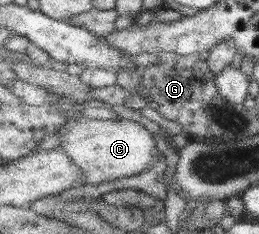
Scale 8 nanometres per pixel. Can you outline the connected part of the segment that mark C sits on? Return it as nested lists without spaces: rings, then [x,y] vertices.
[[[90,115],[80,120],[70,120],[57,132],[61,136],[59,149],[71,158],[71,161],[83,172],[84,184],[118,183],[128,176],[139,174],[150,168],[156,160],[156,141],[142,124],[123,119],[112,118],[97,120]]]

